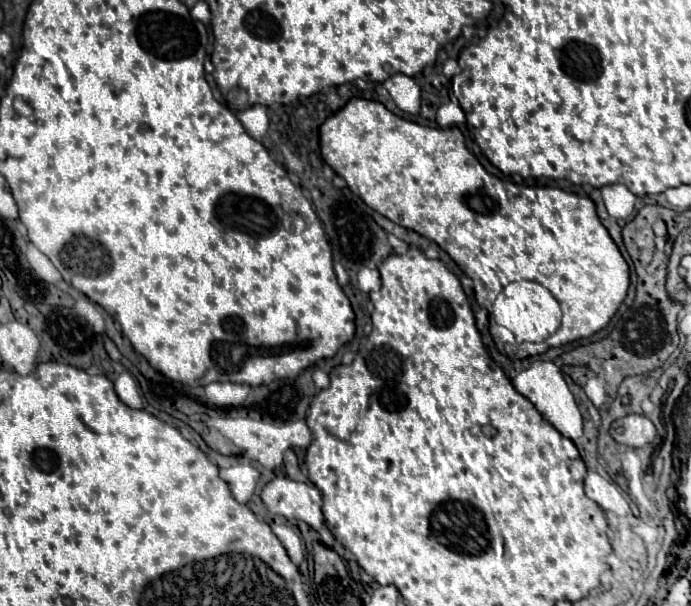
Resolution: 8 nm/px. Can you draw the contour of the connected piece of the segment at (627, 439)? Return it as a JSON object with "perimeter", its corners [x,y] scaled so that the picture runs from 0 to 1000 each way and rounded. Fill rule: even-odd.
{"perimeter":[[[906,685],[891,691],[883,705],[883,718],[909,738],[935,738],[949,721],[949,705],[929,685]]]}

